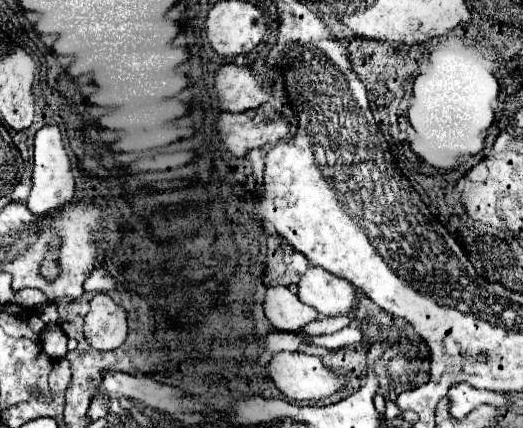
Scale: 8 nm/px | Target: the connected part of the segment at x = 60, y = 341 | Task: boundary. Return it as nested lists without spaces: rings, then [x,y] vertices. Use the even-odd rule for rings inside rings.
[[[56,324],[44,328],[44,332],[42,332],[42,348],[50,358],[54,358],[54,360],[64,358],[68,354],[66,344],[68,344],[68,336]]]

